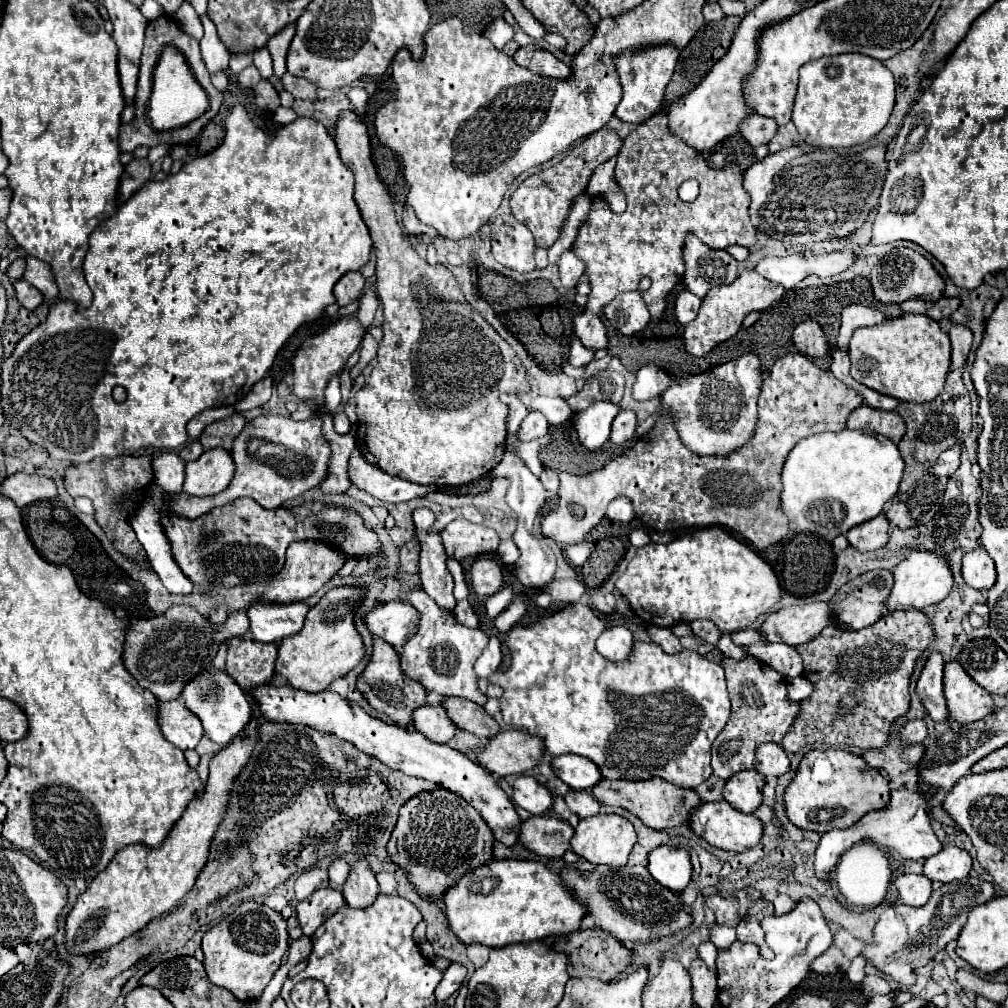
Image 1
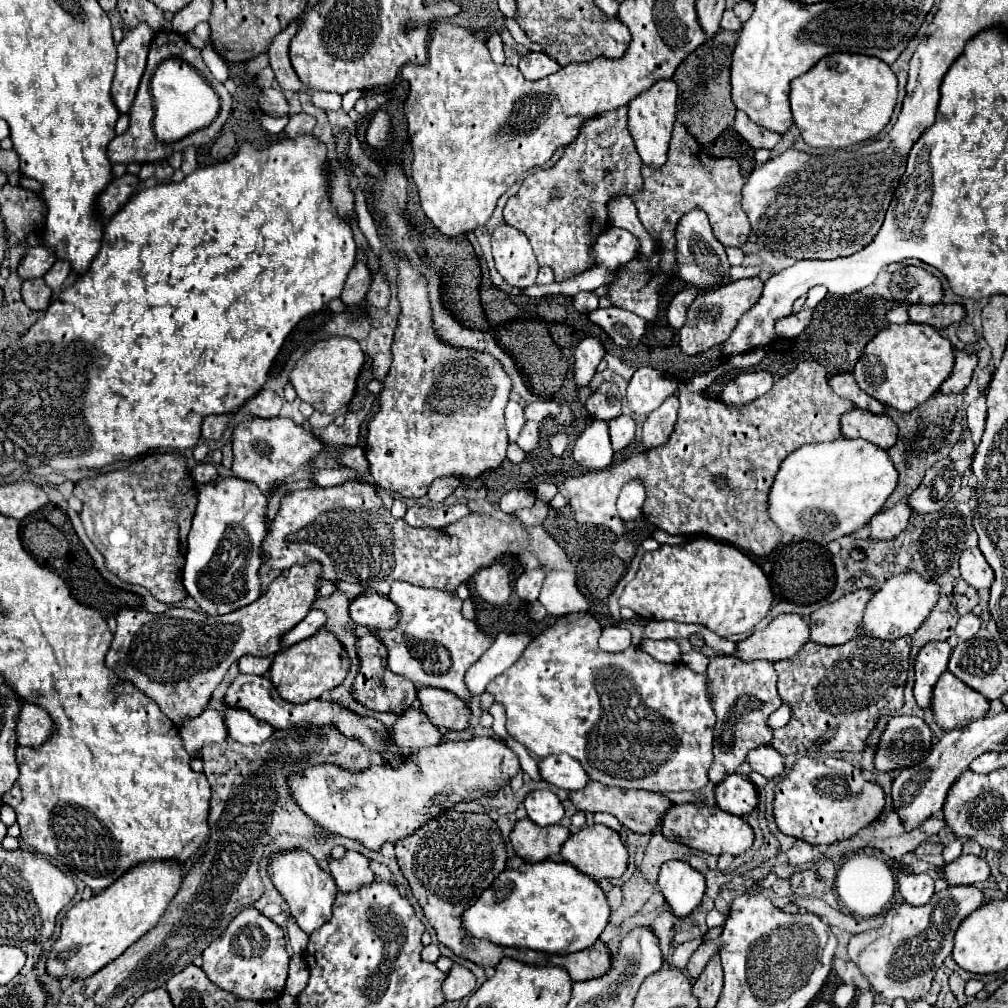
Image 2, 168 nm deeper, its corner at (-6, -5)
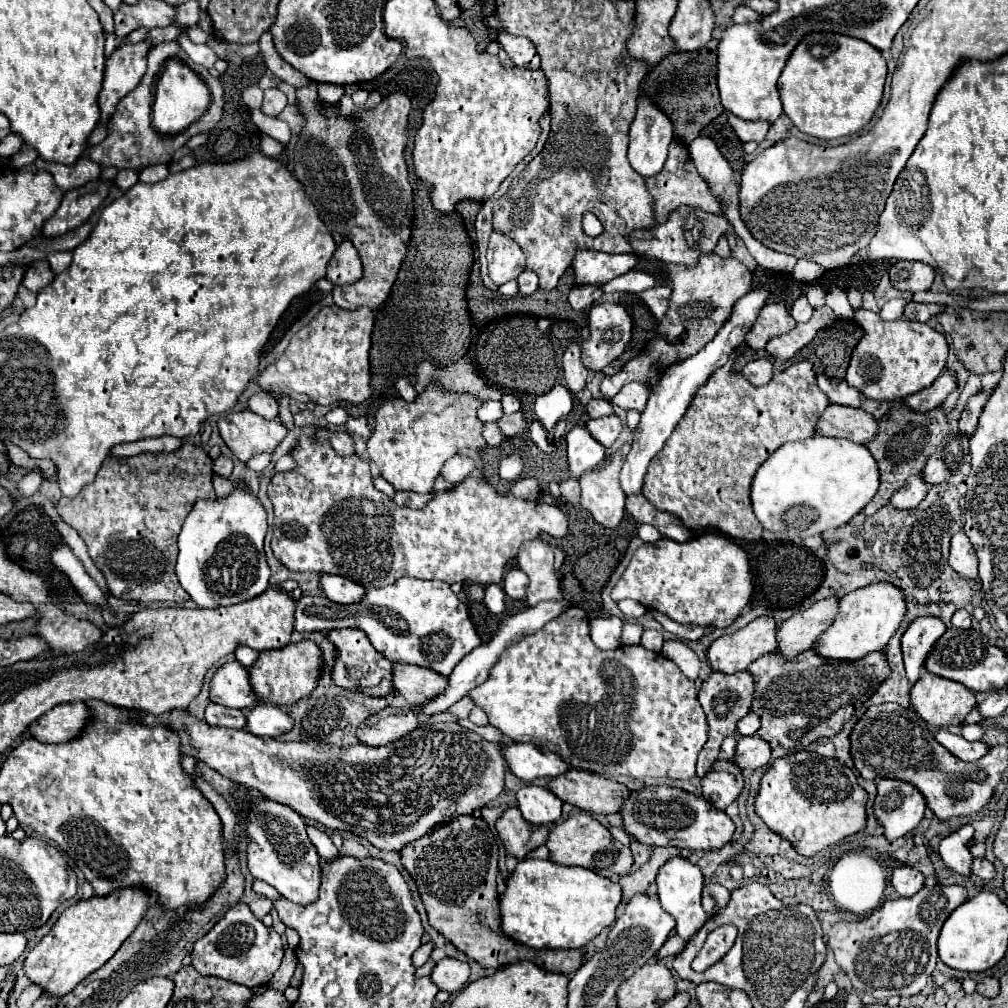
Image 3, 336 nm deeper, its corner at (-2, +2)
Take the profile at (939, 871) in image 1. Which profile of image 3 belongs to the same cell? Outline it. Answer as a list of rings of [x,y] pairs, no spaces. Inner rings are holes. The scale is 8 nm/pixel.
[[[974,858],[972,860],[972,874],[978,876],[978,878],[982,878],[982,880],[990,880],[996,874],[994,872],[994,864],[988,862],[986,858]]]

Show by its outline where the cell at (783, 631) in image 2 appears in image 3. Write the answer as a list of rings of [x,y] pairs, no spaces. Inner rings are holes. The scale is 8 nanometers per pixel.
[[[760,616],[738,632],[720,636],[706,654],[710,668],[724,674],[746,670],[756,658],[778,648],[776,628],[778,624],[774,618]]]

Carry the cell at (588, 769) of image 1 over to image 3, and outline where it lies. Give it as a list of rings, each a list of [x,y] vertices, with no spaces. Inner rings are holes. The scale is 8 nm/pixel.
[[[508,744],[502,748],[508,768],[520,780],[534,780],[534,778],[556,778],[570,770],[570,764],[552,750],[544,750],[542,746],[534,744]]]

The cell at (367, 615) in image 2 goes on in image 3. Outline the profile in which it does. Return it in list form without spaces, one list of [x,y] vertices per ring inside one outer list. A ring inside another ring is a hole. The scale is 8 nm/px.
[[[324,574],[320,578],[320,584],[322,584],[326,598],[330,598],[336,604],[356,604],[366,594],[366,590],[360,584],[344,578],[344,576]]]

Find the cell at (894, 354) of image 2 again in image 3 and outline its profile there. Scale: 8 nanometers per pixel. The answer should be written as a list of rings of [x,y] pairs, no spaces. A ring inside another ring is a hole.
[[[858,308],[854,312],[854,320],[858,320],[858,324],[864,328],[864,336],[852,354],[846,382],[858,388],[866,398],[886,402],[904,400],[906,396],[930,386],[934,378],[938,378],[938,374],[944,370],[948,358],[948,342],[946,336],[932,326],[904,318],[884,322],[876,312],[866,308]]]

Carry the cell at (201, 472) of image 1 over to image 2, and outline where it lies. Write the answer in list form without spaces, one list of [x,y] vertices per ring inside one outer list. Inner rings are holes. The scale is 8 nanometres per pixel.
[[[220,477],[214,485],[198,485],[198,505],[192,519],[192,529],[188,533],[186,563],[182,573],[182,583],[188,595],[200,605],[208,615],[226,615],[246,603],[260,597],[260,565],[262,565],[262,541],[266,537],[266,515],[268,499],[256,485],[238,477]]]

